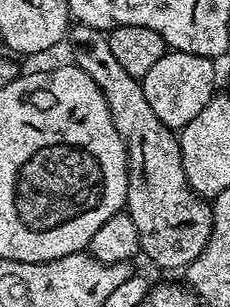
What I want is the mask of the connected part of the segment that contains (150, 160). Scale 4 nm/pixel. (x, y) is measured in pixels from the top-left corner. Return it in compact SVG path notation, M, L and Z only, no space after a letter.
M73 25L65 38L48 50L37 51L36 54L23 57L20 70L23 75L51 73L52 70L64 68L78 68L84 70L96 86L100 87L104 94L104 100L108 103L109 114L112 115L113 125L120 134L126 146L126 155L129 158L129 186L126 195L126 211L139 231L141 253L160 268L168 270L178 268L185 270L192 261L200 258L204 246L208 246L212 234L212 222L214 221L214 209L203 197L197 196L188 186L188 178L184 174L184 162L180 154L180 146L175 131L166 124L160 122L160 118L152 111L148 98L144 95L141 81L137 77L128 74L128 70L121 66L112 52L109 37L90 27Z

